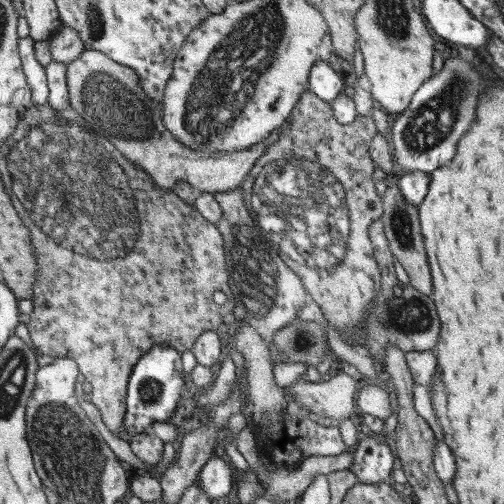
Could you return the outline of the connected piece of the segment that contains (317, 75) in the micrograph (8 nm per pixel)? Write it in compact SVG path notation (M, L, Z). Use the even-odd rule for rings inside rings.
M319 60L310 70L310 91L323 100L331 103L339 92L347 89L347 79L344 79L339 72L333 71L327 61Z

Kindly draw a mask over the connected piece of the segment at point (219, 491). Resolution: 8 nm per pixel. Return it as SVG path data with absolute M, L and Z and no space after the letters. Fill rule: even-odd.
M213 456L200 472L201 486L211 500L227 496L231 488L236 486L236 478L233 480L237 475L233 474L236 469L231 468L230 463L223 456Z

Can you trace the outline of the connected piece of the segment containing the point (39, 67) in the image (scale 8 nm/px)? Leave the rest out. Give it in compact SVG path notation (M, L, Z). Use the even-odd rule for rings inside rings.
M31 37L20 39L20 54L25 67L27 80L34 94L34 106L48 106L50 88L46 68L37 60L35 50L36 40Z

